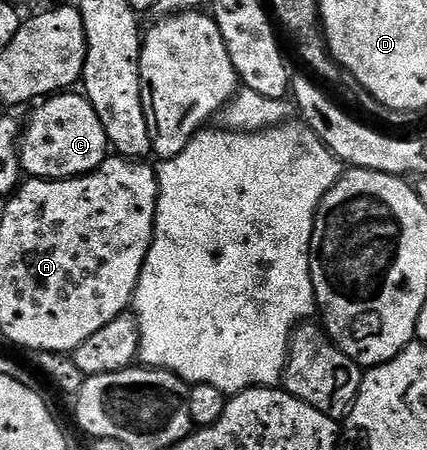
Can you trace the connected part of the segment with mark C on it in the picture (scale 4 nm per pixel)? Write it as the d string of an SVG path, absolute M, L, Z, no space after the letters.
M61 91L41 100L23 126L18 142L21 170L29 178L61 181L93 173L110 156L108 136L98 119L98 111L80 91Z

